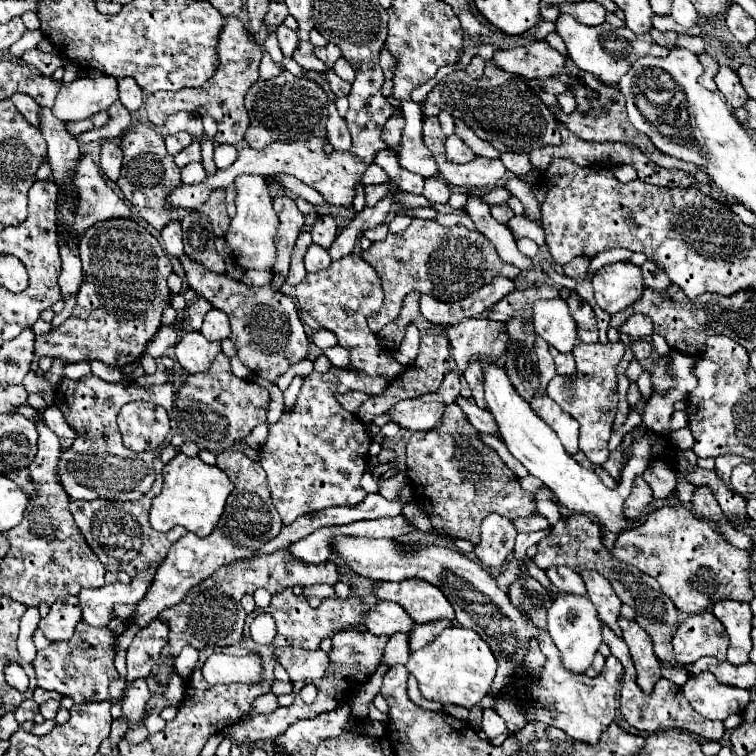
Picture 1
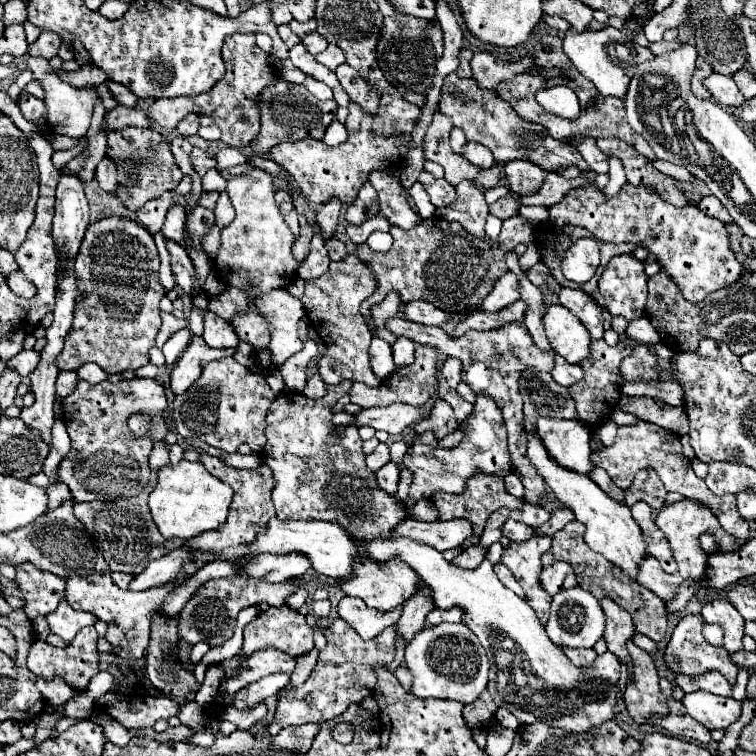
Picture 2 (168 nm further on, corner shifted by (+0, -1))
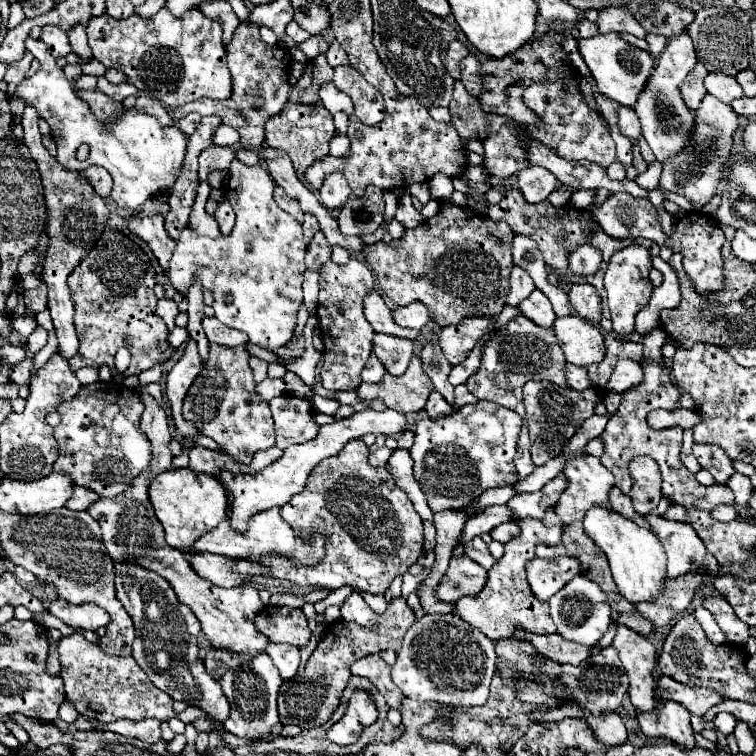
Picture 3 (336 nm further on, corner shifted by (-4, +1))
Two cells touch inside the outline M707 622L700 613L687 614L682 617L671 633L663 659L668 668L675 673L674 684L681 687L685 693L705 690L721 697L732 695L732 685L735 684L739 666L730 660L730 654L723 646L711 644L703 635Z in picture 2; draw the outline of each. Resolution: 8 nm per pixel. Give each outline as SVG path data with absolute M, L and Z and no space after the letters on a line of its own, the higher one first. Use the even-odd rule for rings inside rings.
M700 613L694 615L687 614L685 617L682 617L671 633L672 637L670 637L663 653L663 659L666 662L665 665L675 674L686 676L696 676L706 671L718 671L724 677L727 677L729 683L733 685L736 682L736 675L738 675L740 667L730 660L730 654L726 651L726 648L711 644L711 642L705 639L703 629L706 624L707 622Z
M706 671L696 676L675 674L674 680L675 686L681 687L685 693L705 690L715 695L721 695L721 697L732 695L732 685L727 677L718 671Z

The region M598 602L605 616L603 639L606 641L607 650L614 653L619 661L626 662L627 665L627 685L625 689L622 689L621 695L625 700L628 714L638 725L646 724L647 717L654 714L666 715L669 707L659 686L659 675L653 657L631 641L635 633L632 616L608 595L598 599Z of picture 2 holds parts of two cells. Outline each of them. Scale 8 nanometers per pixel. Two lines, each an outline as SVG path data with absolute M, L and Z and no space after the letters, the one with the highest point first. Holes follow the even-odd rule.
M608 595L598 599L605 616L603 639L607 650L614 653L619 661L626 662L627 672L631 672L631 657L627 651L629 640L633 639L635 628L632 616L615 603Z
M631 640L627 644L627 651L631 657L631 672L621 695L630 717L638 725L643 725L647 717L666 715L669 707L659 686L653 657Z

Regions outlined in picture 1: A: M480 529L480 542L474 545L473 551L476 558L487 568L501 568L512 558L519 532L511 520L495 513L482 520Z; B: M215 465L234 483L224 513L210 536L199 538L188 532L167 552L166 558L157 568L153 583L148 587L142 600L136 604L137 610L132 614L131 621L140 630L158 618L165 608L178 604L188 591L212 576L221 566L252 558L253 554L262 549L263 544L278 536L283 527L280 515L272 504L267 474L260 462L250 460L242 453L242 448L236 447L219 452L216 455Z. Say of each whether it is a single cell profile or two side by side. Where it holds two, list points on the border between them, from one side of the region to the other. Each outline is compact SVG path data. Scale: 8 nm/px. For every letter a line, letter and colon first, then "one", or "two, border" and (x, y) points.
A: one
B: one

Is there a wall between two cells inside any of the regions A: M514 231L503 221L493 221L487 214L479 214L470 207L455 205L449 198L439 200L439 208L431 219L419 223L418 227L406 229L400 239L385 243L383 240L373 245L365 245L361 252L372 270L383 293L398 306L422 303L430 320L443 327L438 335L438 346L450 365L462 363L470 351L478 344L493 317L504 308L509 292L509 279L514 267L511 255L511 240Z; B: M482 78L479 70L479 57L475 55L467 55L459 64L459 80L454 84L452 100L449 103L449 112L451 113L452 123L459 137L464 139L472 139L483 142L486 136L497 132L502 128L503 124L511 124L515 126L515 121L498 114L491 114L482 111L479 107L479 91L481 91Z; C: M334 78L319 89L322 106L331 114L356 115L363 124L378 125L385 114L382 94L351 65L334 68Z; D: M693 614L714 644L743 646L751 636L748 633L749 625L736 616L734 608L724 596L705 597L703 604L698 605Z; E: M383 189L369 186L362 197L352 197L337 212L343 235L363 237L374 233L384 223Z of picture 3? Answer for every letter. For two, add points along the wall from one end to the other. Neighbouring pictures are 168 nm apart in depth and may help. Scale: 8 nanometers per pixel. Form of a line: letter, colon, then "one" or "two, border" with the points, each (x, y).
A: two, border (492, 317), (467, 317), (443, 328)
B: two, border (458, 81), (467, 90), (476, 97)
C: two, border (330, 80), (352, 101), (353, 113)
D: two, border (703, 604), (703, 607), (711, 615), (728, 643)
E: one

